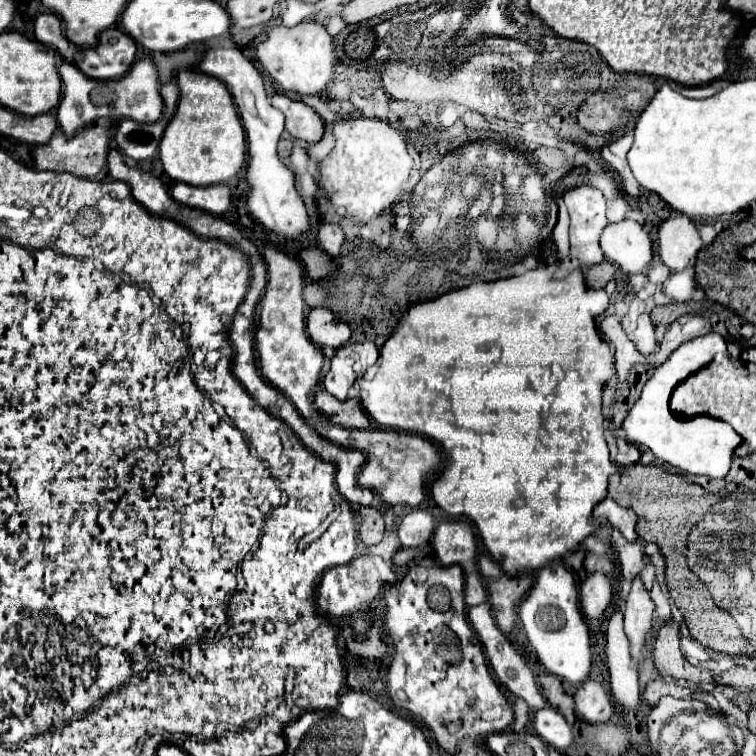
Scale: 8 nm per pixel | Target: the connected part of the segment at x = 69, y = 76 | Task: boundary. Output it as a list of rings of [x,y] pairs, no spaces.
[[[151,57],[135,61],[135,65],[121,77],[111,81],[95,81],[83,75],[73,63],[59,67],[63,81],[63,97],[57,107],[57,123],[67,137],[73,137],[77,129],[93,123],[97,117],[133,119],[139,123],[155,123],[163,111],[163,99],[159,95],[159,73]]]

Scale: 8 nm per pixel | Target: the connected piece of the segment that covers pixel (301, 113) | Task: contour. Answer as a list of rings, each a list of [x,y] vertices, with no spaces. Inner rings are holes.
[[[273,95],[271,105],[281,109],[285,115],[285,129],[301,141],[317,143],[323,137],[325,125],[321,117],[303,101],[289,99],[287,95]]]

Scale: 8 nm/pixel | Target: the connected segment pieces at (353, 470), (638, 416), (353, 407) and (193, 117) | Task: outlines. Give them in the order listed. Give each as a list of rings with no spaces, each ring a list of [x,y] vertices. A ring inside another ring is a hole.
[[[307,423],[297,425],[297,427],[301,427],[297,433],[299,433],[299,439],[303,441],[303,445],[309,447],[323,461],[329,461],[335,465],[335,469],[337,469],[335,481],[337,481],[339,493],[351,505],[371,505],[373,493],[369,489],[357,487],[357,475],[365,463],[365,455],[357,449],[343,449],[331,441],[325,441]]]
[[[707,333],[703,337],[683,343],[669,357],[667,363],[663,363],[655,369],[655,375],[647,381],[641,397],[629,409],[627,419],[623,421],[623,429],[631,443],[647,447],[659,461],[681,469],[681,473],[723,479],[729,473],[733,451],[743,441],[743,437],[739,433],[735,433],[735,429],[727,421],[707,417],[707,415],[705,417],[695,415],[689,419],[681,419],[675,413],[671,413],[671,409],[669,409],[669,397],[675,391],[675,387],[679,383],[683,383],[689,375],[693,375],[701,367],[705,367],[705,365],[701,365],[701,361],[697,361],[697,347],[727,347],[727,343],[717,333]],[[697,363],[699,363],[699,367],[697,367]]]
[[[319,389],[315,393],[315,405],[325,417],[329,417],[335,425],[341,425],[345,429],[369,429],[371,427],[371,419],[367,411],[363,409],[359,397],[339,401],[331,397],[331,393]]]
[[[181,71],[177,83],[181,91],[179,105],[159,145],[163,169],[171,179],[195,187],[227,183],[247,165],[245,129],[233,97],[219,79],[199,71]]]

